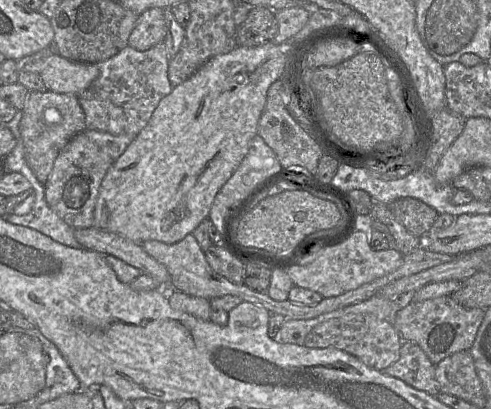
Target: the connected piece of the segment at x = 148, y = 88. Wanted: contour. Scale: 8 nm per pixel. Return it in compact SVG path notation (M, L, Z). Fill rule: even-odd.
M164 42L146 51L126 46L115 56L96 64L99 76L78 95L85 113L86 129L113 135L137 135L147 125L160 100L173 90L168 78L169 58Z

